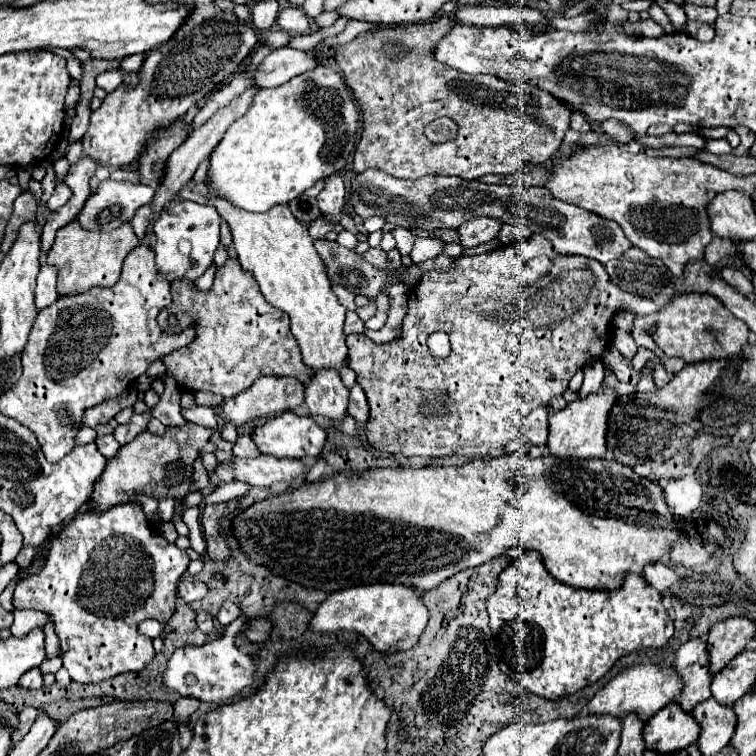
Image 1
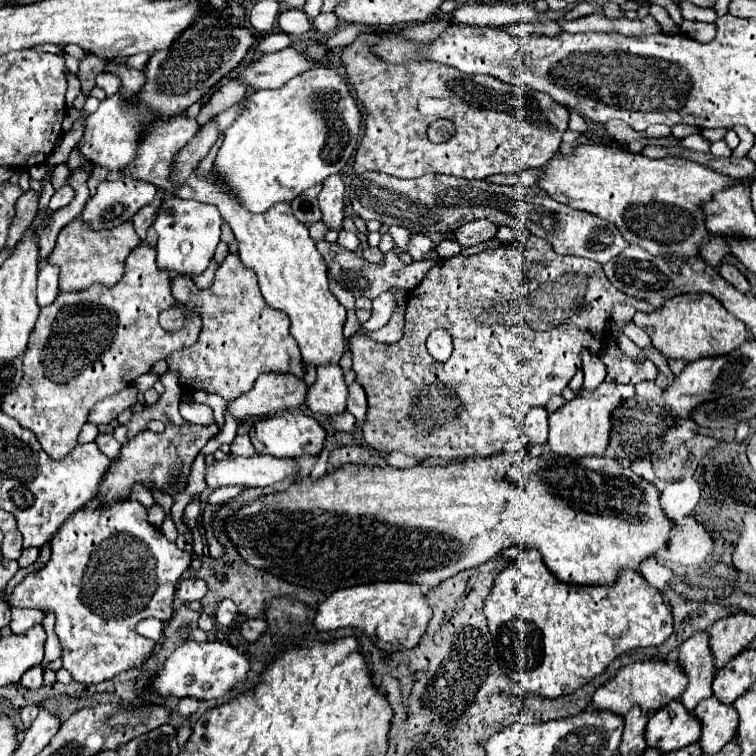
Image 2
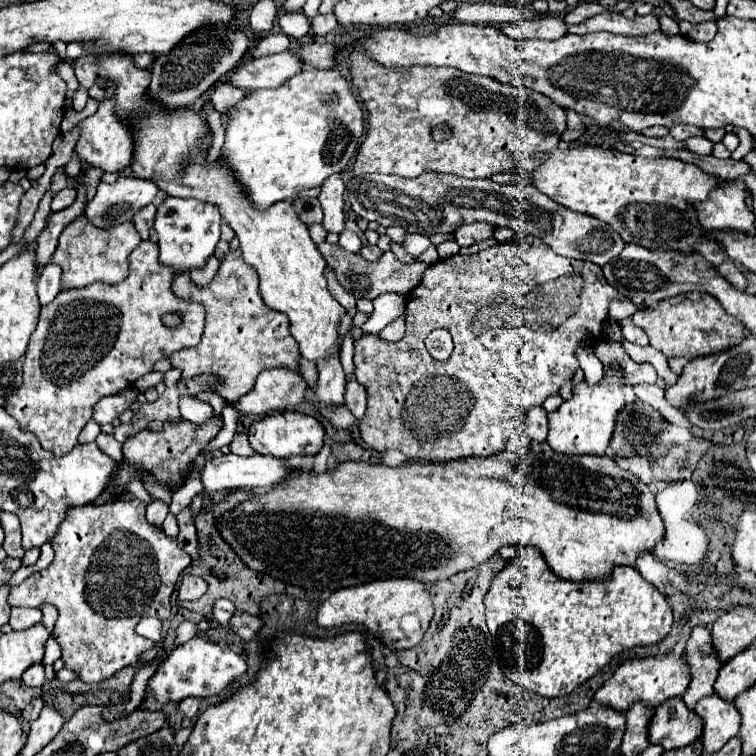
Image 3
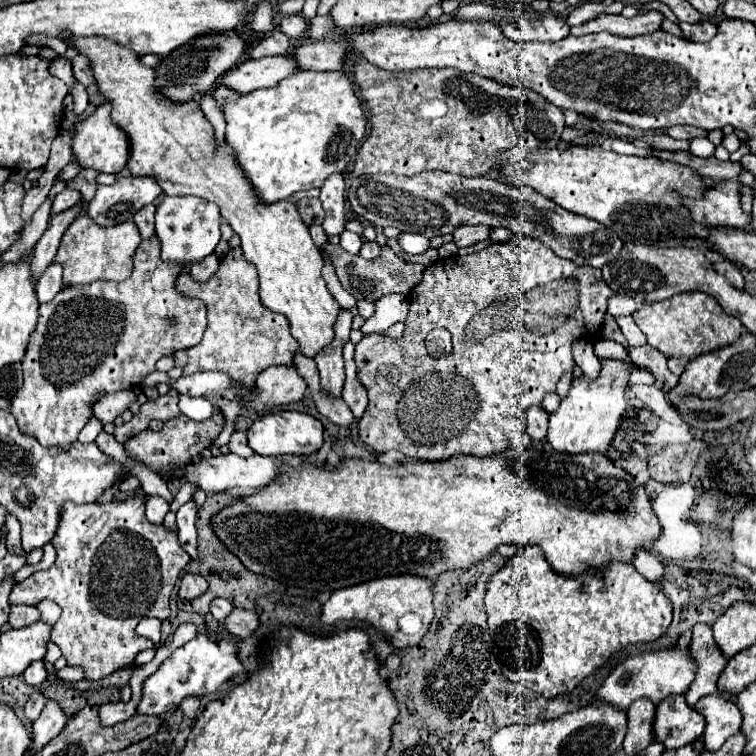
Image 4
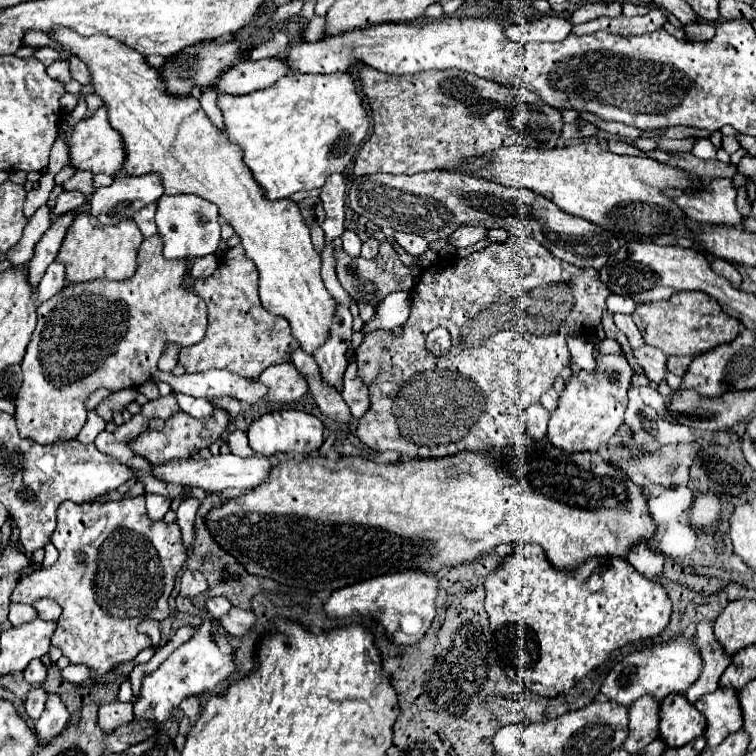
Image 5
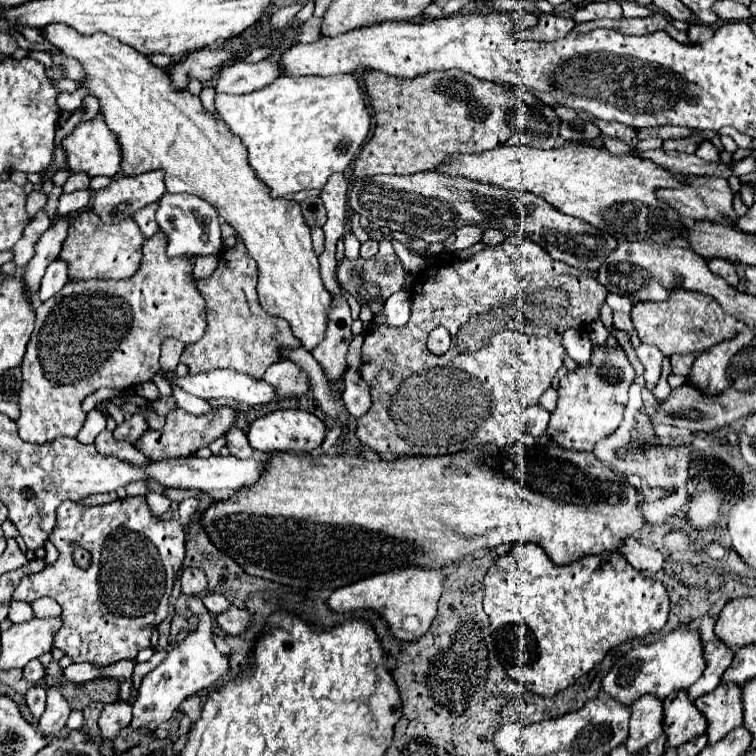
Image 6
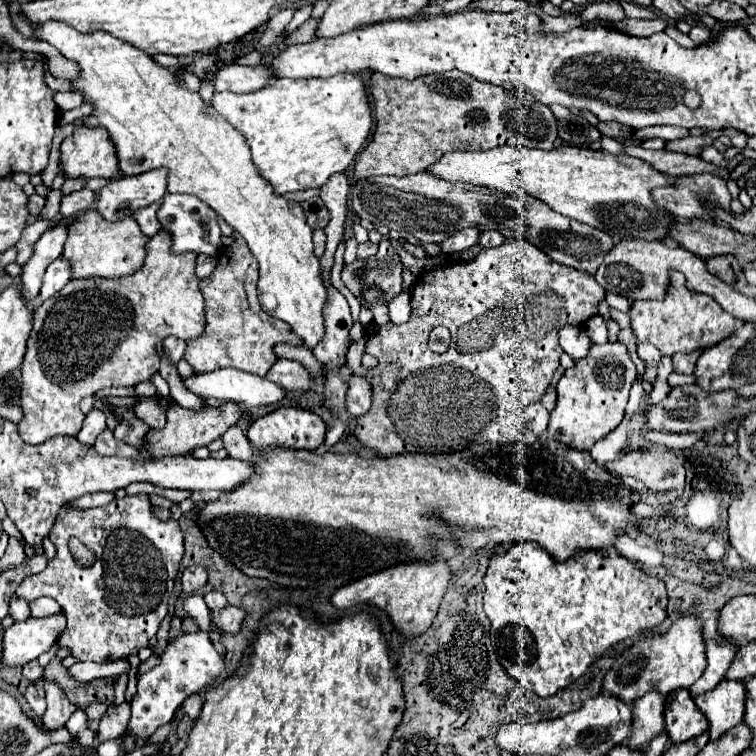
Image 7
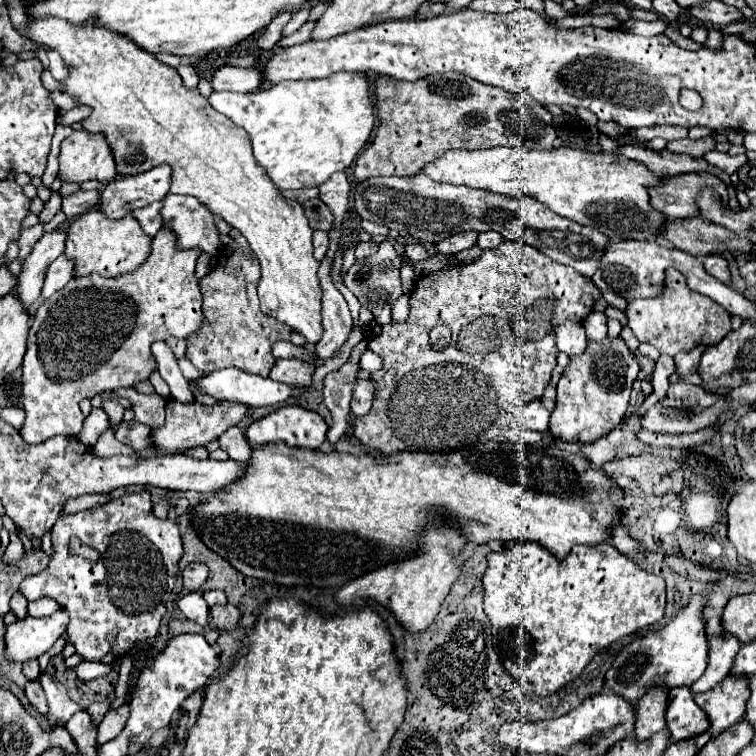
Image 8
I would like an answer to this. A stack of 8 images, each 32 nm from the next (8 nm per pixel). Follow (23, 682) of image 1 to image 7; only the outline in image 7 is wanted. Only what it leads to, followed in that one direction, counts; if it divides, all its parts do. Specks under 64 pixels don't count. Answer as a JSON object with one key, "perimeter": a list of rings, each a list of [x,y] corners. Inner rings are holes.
{"perimeter":[[[32,660],[24,666],[24,678],[28,678],[32,684],[40,682],[44,676],[44,668],[38,664],[38,660]]]}

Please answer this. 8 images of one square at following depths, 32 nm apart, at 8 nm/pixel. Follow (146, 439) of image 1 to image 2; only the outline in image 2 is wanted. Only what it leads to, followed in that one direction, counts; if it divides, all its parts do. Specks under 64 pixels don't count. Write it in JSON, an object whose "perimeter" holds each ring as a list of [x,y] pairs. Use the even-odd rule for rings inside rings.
{"perimeter":[[[186,422],[182,426],[168,424],[162,434],[154,434],[150,430],[136,434],[136,438],[132,438],[128,444],[124,444],[120,450],[120,456],[116,460],[112,460],[112,464],[108,466],[108,472],[98,488],[98,494],[96,494],[96,498],[100,500],[100,506],[104,508],[110,504],[128,500],[134,484],[142,484],[150,492],[160,490],[170,496],[184,492],[194,458],[204,448],[204,444],[210,438],[214,438],[216,432],[218,432],[216,424],[198,426],[198,424]]]}

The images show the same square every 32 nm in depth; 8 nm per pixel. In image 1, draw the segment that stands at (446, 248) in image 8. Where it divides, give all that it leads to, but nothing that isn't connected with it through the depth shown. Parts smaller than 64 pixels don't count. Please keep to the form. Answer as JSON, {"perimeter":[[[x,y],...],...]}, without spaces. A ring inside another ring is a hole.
{"perimeter":[[[474,216],[474,220],[468,220],[458,228],[460,232],[460,244],[464,248],[474,248],[478,244],[490,242],[498,236],[500,228],[496,228],[494,218],[488,216]]]}

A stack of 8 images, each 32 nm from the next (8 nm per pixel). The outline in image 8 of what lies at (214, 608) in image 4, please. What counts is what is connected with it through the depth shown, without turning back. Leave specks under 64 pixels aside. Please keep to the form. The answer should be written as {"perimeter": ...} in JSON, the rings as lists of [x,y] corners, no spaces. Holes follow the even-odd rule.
{"perimeter":[[[210,590],[210,592],[204,592],[204,600],[206,604],[212,608],[212,606],[224,606],[226,604],[226,596],[222,590]]]}

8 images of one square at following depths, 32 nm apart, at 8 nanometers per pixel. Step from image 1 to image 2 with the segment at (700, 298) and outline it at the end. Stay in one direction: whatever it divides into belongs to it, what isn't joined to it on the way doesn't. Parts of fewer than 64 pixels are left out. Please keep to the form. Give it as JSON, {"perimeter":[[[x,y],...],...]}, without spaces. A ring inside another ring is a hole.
{"perimeter":[[[680,294],[666,300],[664,306],[652,314],[636,312],[634,324],[648,332],[654,348],[658,348],[666,358],[684,358],[686,362],[726,356],[748,340],[746,326],[710,294]]]}

